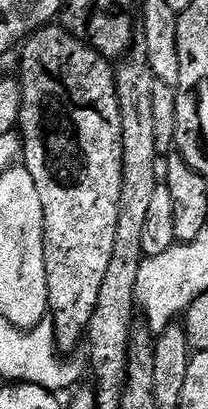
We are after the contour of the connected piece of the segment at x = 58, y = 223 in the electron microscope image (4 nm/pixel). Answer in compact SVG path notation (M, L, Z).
M49 24L36 31L35 34L28 35L23 43L20 54L20 74L18 73L18 81L20 83L20 117L18 121L18 133L22 139L22 164L30 172L30 176L34 176L34 184L38 188L38 200L42 200L42 216L44 217L44 259L46 260L46 288L48 289L48 308L50 311L50 321L52 327L56 330L56 345L61 351L68 352L75 342L83 343L88 333L88 325L94 316L94 308L98 308L98 291L102 288L102 279L106 277L106 268L110 268L110 255L114 252L114 236L118 232L118 208L122 200L122 112L118 108L118 96L116 95L116 75L114 66L107 58L103 58L97 50L92 50L85 42L75 38L69 30L65 30L63 25Z

